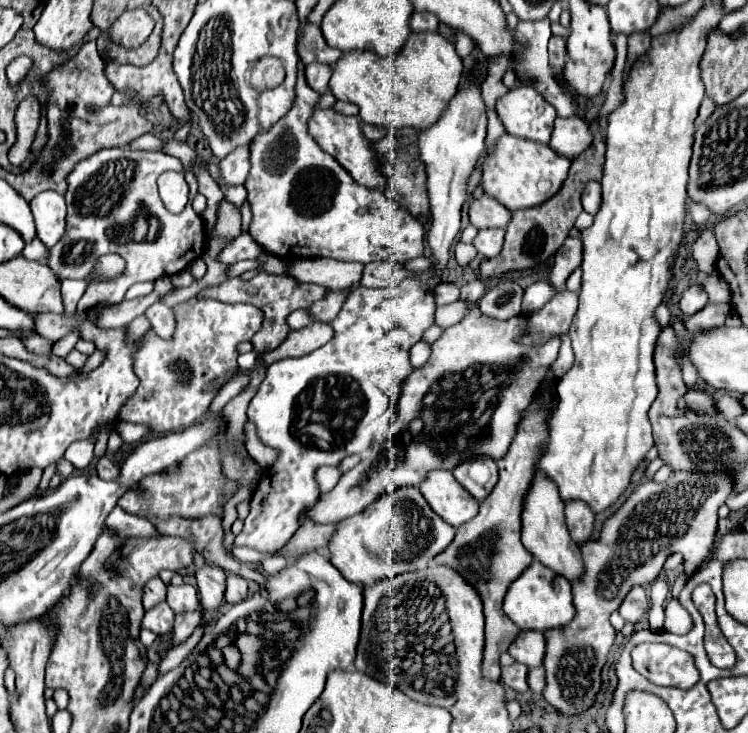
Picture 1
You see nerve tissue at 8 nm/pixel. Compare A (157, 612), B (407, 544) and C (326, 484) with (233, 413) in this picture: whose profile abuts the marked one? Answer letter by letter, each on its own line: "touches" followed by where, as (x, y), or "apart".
A: apart
B: apart
C: apart

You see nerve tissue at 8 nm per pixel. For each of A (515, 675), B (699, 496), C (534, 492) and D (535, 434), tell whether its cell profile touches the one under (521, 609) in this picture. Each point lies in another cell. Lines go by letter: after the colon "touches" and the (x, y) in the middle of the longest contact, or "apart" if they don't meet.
A: apart
B: touches (574, 610)
C: touches (551, 569)
D: touches (505, 595)

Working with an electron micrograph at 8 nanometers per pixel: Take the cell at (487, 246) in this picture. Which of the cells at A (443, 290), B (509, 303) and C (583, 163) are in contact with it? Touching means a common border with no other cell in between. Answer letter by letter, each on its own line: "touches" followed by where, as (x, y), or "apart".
A: apart
B: apart
C: touches (501, 247)

